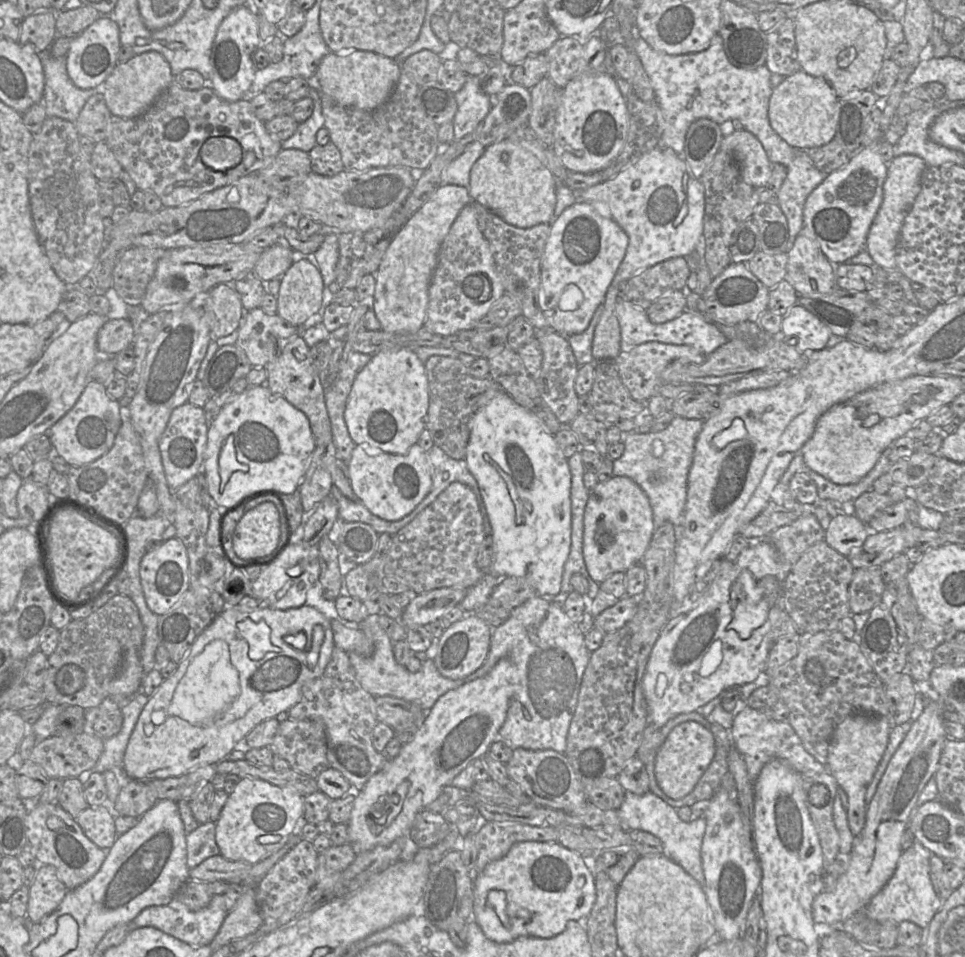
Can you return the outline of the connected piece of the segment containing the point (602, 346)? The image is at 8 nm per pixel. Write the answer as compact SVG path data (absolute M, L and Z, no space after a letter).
M657 146L615 177L575 193L578 202L588 202L600 215L610 217L629 238L625 256L606 292L592 343L595 362L614 361L621 351L620 325L615 312L617 286L621 281L628 281L658 263L686 257L695 251L699 254L698 285L692 292L702 296L711 284L713 279L704 260L704 187L682 157L671 148Z

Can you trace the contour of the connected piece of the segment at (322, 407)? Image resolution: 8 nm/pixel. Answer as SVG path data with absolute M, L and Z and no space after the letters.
M293 335L277 342L281 347L281 354L264 366L267 371L266 385L272 393L281 395L308 417L316 445L333 442L331 423L325 403L325 388L320 374L313 366L310 347L300 335Z

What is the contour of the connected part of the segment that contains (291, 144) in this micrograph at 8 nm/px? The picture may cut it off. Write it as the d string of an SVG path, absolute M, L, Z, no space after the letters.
M314 79L310 80L309 97L313 100L314 110L307 121L299 124L295 133L287 140L281 142L282 149L298 149L304 152L310 152L318 143L316 134L324 127L324 117L322 114L321 90Z

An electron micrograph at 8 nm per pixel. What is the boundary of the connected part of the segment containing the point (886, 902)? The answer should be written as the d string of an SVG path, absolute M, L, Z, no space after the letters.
M915 841L909 849L902 851L894 874L866 906L865 913L868 917L897 924L909 921L926 930L943 902L936 894L930 879L931 856L932 853L919 841Z

